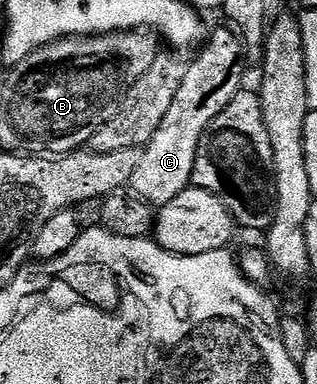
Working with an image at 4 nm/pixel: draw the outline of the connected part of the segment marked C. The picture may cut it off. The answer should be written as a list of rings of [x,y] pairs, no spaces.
[[[238,34],[215,35],[202,44],[199,56],[190,60],[181,85],[177,85],[177,97],[173,97],[173,105],[165,113],[165,119],[147,146],[142,148],[137,167],[129,182],[129,191],[134,198],[151,204],[152,208],[164,207],[173,197],[186,191],[191,186],[193,165],[197,157],[197,149],[205,129],[233,101],[233,97],[241,90],[239,83],[239,58],[244,58],[245,48]]]

